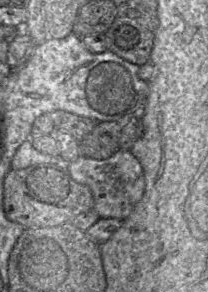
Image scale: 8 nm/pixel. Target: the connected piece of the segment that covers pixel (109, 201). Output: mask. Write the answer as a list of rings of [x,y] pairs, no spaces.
[[[117,150],[107,159],[94,159],[81,156],[70,162],[72,178],[88,186],[94,197],[94,211],[101,218],[124,220],[141,200],[145,192],[145,176],[139,160],[130,150]]]

